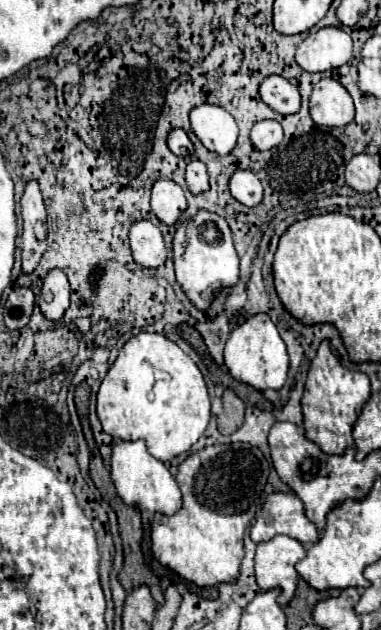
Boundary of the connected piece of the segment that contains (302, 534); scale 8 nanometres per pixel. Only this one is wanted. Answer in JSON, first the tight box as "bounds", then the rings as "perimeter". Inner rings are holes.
{"bounds":[250,492,318,546],"perimeter":[[[272,492],[250,528],[250,538],[256,544],[272,540],[278,534],[292,536],[306,546],[318,540],[318,530],[306,518],[304,502],[296,494]]]}

